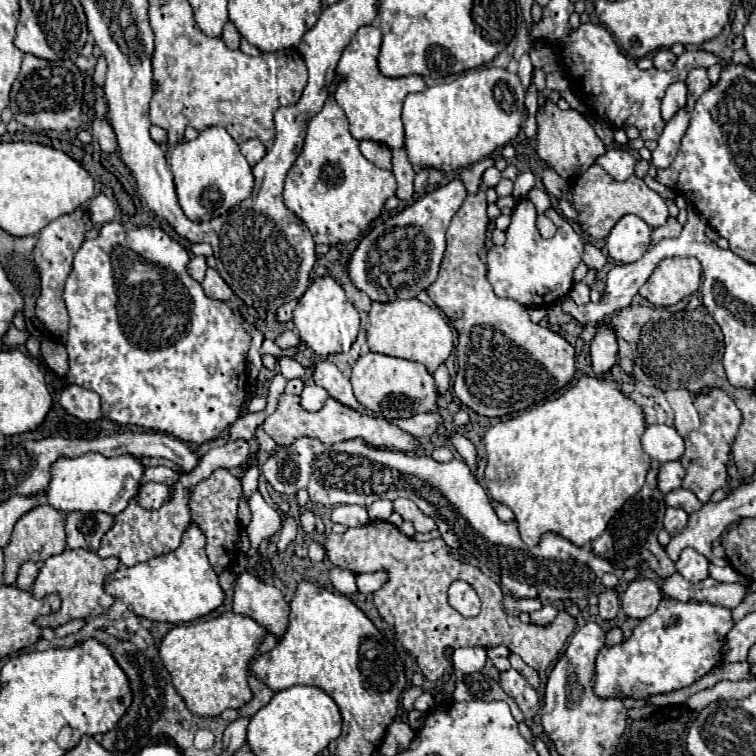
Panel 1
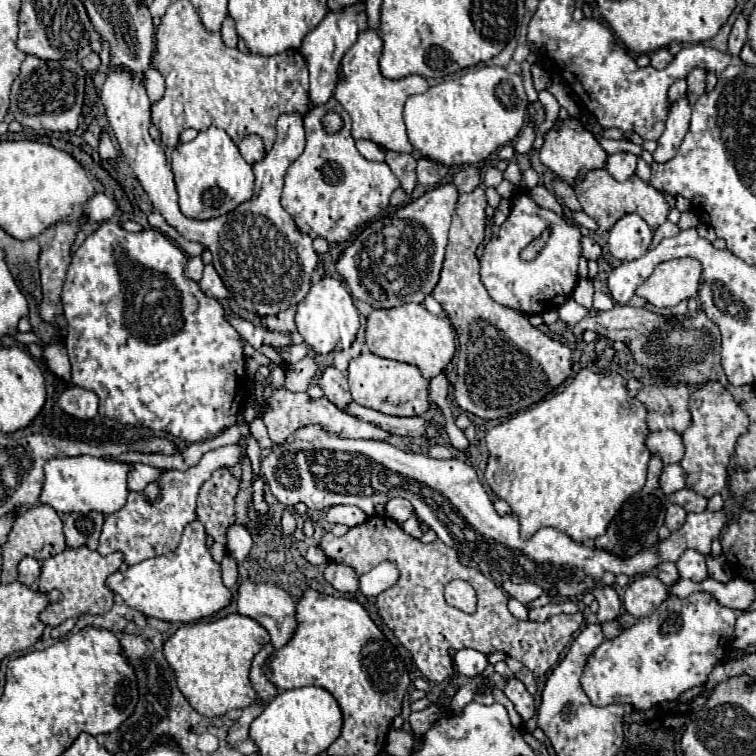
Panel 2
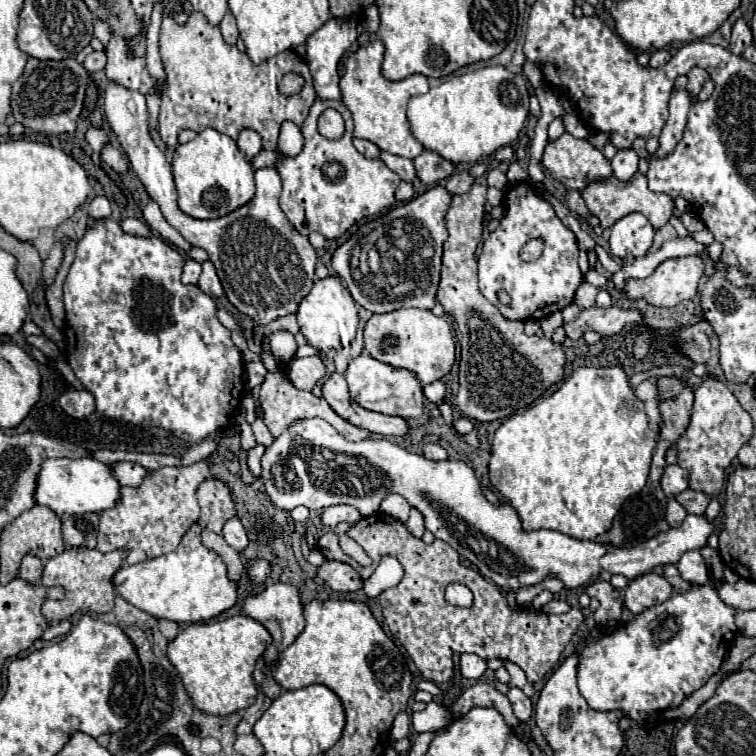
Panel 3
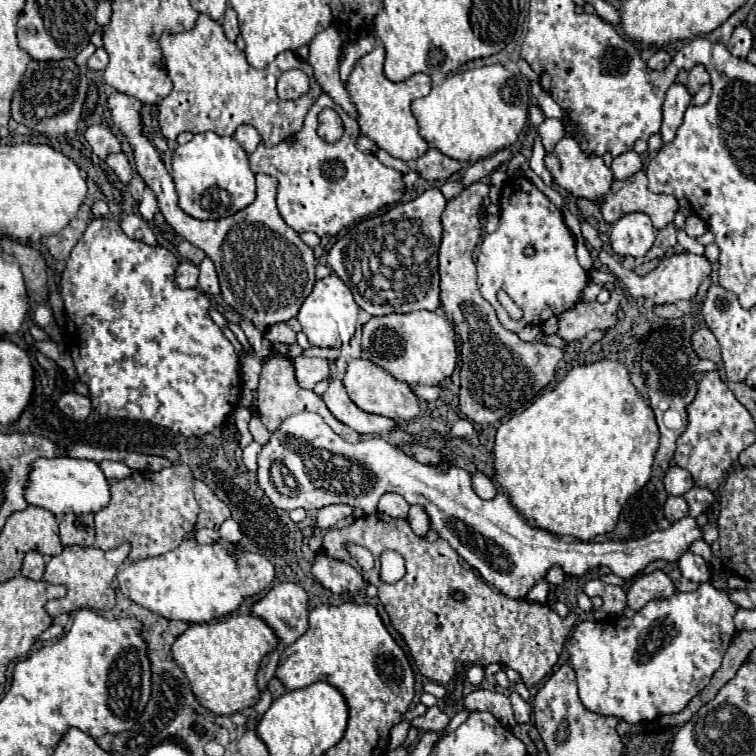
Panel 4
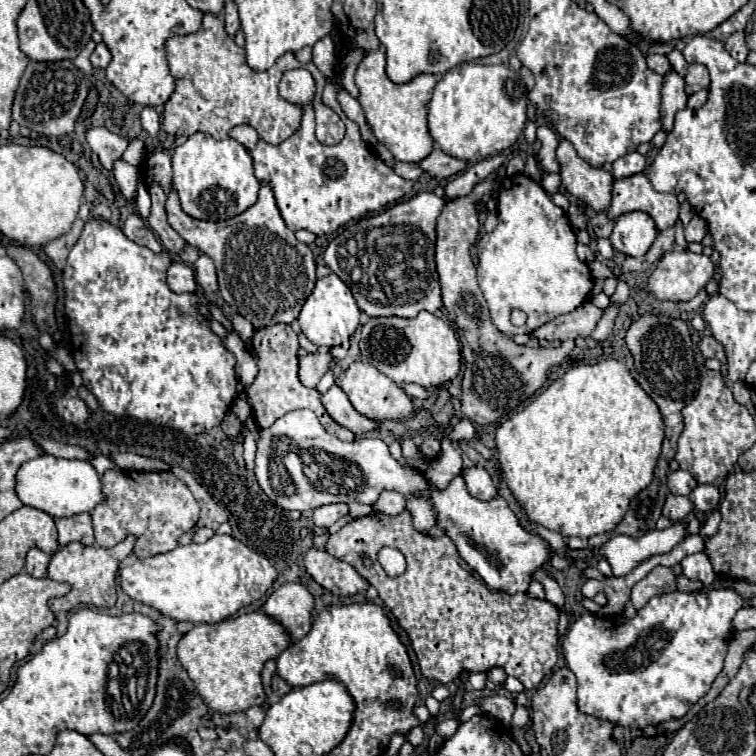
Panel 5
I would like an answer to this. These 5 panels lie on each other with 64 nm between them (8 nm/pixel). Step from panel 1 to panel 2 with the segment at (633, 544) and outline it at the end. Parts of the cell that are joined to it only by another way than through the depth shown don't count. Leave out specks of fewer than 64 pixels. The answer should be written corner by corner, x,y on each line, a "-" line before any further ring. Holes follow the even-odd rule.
654,454
652,460
650,460
648,480
646,480
644,488
640,490
640,494
636,496
636,500
628,500
622,506
620,516
612,518
606,534
596,538
596,548
604,548
604,550
610,550
610,552
626,558
626,556
632,556
638,550
650,548
652,544
658,542
658,528
664,524
664,514
666,514
666,504
668,504
666,496
664,496
664,492
660,490
660,484
658,484
662,468
664,468
664,464
662,464
660,456
-
664,562
664,564
658,564
658,578
666,584
666,586
674,586
678,582
678,570
676,570
676,564
674,562

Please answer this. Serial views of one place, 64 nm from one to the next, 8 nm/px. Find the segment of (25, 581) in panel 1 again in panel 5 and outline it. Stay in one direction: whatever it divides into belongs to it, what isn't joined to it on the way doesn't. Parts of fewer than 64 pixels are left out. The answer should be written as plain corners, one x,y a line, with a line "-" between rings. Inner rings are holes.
32,548
26,556
26,572
34,578
44,578
46,576
46,568
48,568
48,562
50,562
50,554
38,550
38,548

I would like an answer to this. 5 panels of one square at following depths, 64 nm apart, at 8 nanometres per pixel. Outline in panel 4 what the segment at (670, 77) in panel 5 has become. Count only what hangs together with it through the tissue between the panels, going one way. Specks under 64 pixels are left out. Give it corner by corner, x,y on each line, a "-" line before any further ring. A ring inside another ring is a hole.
674,82
668,92
666,92
666,100
664,100
664,106
662,106
662,114
664,114
664,120
662,120
662,128
660,128
660,134
662,134
662,140
664,142
670,142
674,140
676,136
676,130
682,122
682,116
690,104
690,94
686,90
684,84
678,84

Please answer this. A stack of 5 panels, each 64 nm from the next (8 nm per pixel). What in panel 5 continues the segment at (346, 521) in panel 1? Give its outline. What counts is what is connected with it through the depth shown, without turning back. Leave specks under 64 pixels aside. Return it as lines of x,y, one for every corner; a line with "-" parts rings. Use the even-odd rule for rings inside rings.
330,504
330,506
320,506
318,510
314,510
312,520
318,528
330,528
344,514
348,514
346,504

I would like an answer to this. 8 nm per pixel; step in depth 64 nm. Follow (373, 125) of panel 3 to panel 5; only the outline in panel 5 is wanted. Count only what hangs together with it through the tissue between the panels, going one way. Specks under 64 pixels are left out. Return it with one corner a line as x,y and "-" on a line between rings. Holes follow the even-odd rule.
376,50
376,52
364,56
354,78
360,88
358,102
362,104
362,108
366,112
366,118
374,130
374,136
382,144
386,144
386,148
394,154
396,160
414,162
414,164
422,162
434,148
434,140
430,138
428,122
426,122
426,106
430,102
430,94
434,92
436,76
434,74
420,74
412,82
394,84
386,76
384,50

